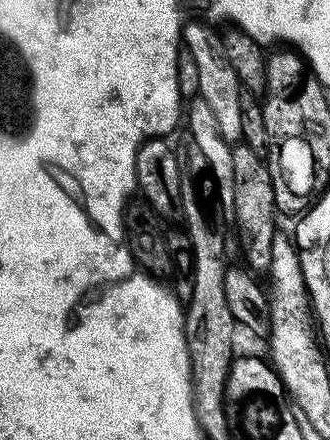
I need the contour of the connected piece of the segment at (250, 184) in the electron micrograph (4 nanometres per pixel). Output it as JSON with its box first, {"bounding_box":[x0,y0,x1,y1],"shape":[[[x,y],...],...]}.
{"bounding_box":[231,142,279,273],"shape":[[[241,142],[233,148],[233,202],[231,216],[237,219],[237,232],[241,235],[241,244],[245,247],[244,263],[254,273],[268,273],[271,266],[271,246],[279,232],[277,219],[279,213],[275,202],[275,190],[271,186],[269,165],[262,153],[251,150]]]}

